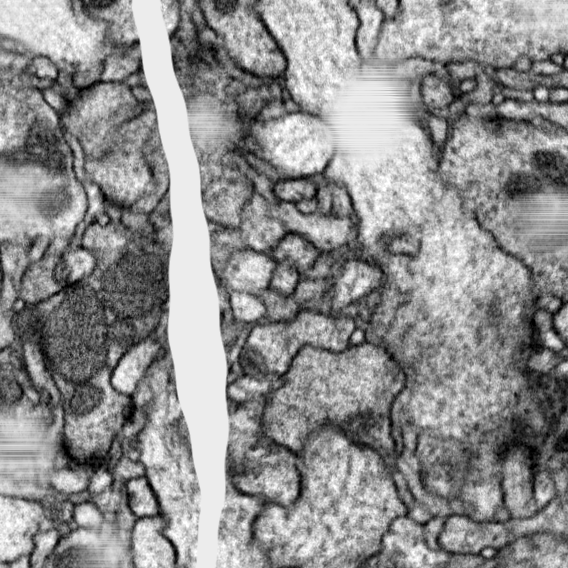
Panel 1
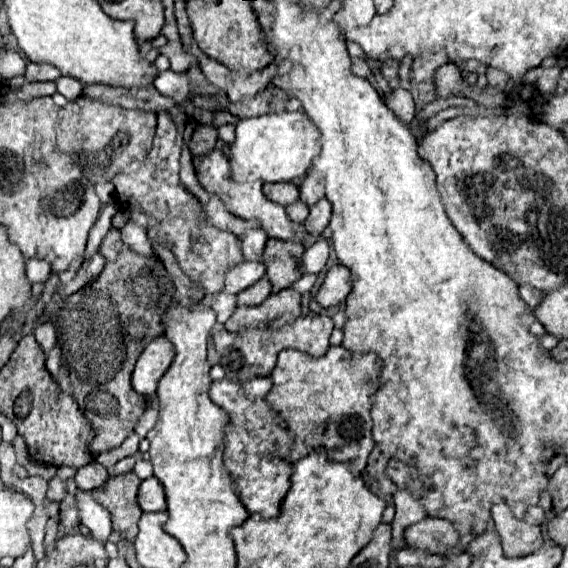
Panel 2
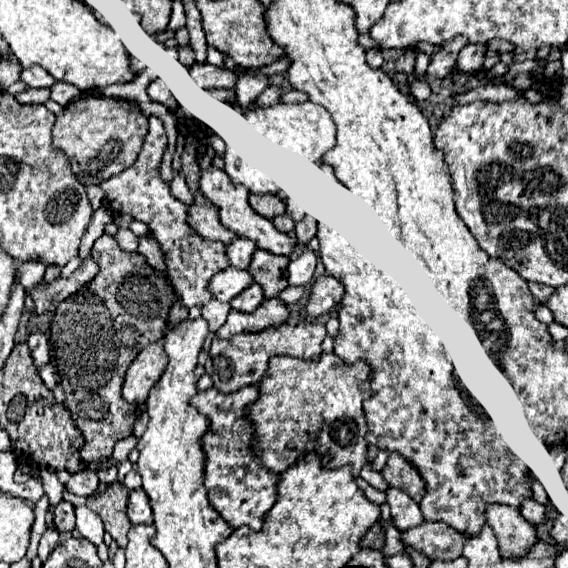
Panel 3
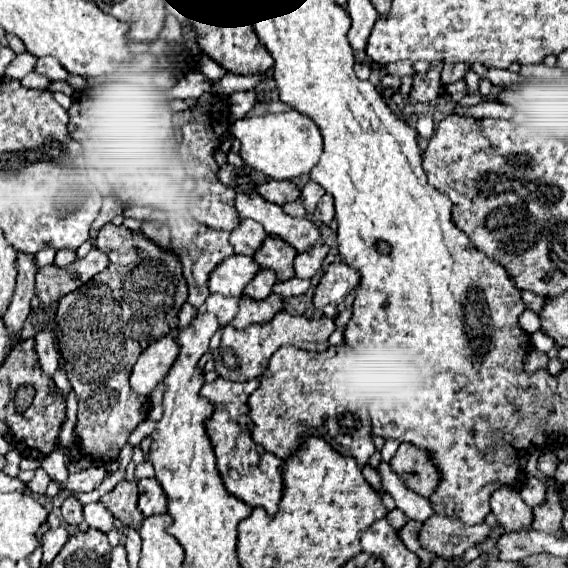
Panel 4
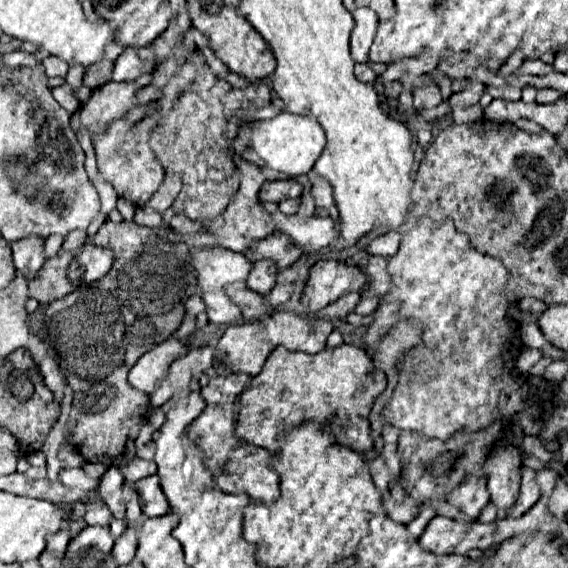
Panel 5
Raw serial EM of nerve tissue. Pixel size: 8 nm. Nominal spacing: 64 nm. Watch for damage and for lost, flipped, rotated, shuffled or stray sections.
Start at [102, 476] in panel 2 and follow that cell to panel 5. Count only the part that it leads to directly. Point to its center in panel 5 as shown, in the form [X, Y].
[77, 477]

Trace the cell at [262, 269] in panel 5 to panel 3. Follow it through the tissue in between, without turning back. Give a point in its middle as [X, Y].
[251, 298]

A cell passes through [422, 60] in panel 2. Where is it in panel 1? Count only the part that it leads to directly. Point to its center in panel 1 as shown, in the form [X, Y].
[437, 92]

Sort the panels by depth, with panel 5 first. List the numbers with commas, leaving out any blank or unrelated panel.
5, 1, 4, 3, 2

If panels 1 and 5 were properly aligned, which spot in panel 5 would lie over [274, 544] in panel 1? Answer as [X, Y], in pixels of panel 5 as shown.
[259, 545]

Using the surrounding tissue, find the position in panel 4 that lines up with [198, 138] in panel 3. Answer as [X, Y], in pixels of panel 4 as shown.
[207, 130]

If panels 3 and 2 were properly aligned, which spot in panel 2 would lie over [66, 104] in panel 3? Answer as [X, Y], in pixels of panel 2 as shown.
[74, 97]

